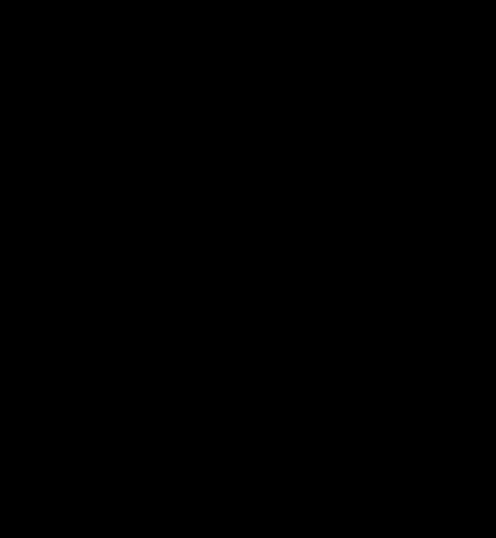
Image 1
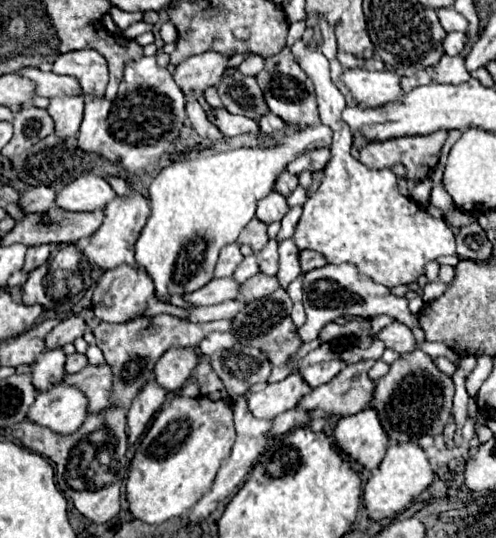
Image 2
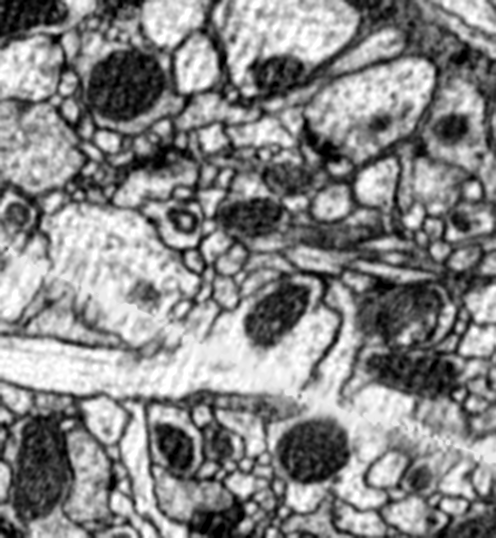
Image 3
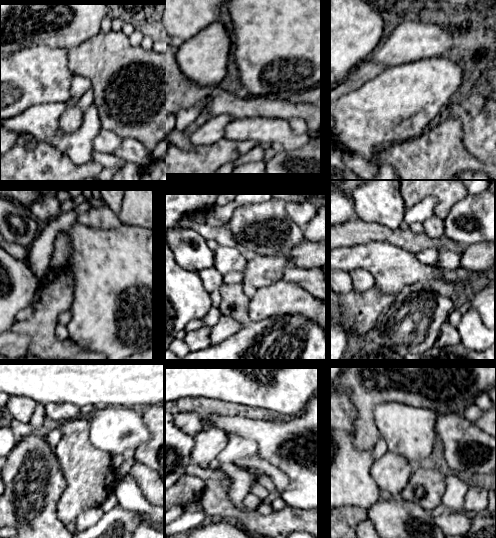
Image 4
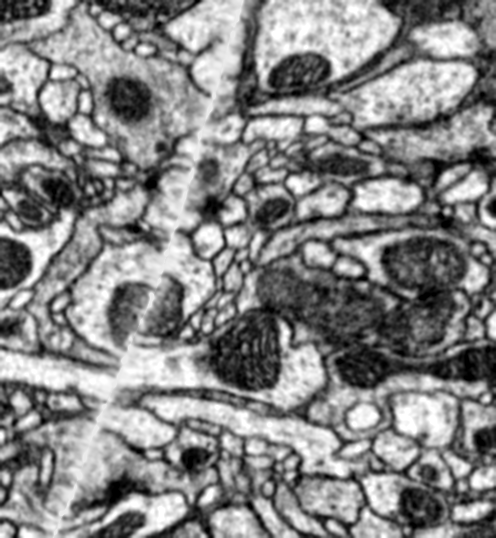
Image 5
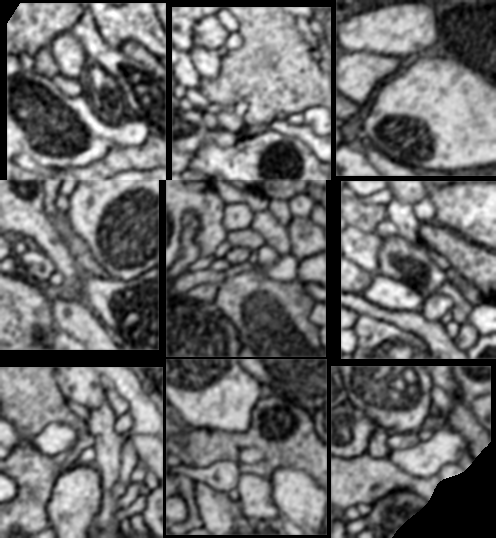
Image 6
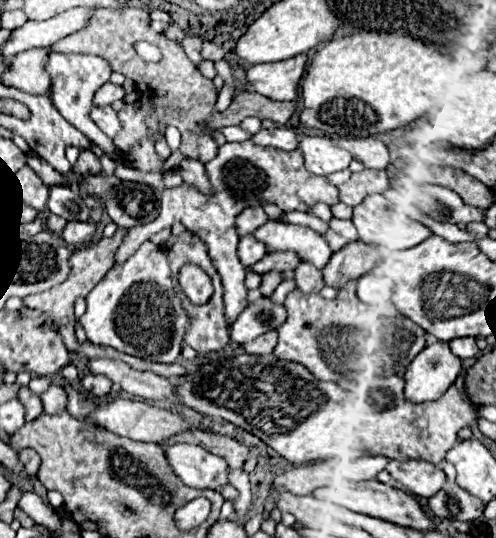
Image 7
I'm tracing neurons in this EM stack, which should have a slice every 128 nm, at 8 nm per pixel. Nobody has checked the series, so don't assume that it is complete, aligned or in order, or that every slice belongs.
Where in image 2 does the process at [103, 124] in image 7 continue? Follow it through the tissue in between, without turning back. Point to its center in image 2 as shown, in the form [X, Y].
[398, 336]

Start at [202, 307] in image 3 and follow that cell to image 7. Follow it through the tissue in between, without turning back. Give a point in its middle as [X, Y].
[263, 346]

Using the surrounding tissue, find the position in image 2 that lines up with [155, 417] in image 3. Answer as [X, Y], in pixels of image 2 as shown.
[297, 100]

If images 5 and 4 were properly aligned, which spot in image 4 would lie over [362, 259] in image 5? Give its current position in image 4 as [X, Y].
[365, 269]

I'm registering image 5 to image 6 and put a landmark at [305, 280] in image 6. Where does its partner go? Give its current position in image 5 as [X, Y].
[296, 232]

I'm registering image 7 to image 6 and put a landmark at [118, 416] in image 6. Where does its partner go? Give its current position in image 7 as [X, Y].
[232, 469]

